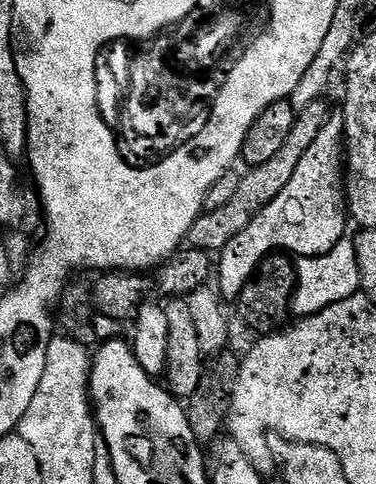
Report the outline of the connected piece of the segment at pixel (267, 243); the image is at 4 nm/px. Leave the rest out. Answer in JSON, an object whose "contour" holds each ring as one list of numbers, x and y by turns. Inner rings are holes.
{"contour":[[331,112,326,118,320,135,312,142,312,147,300,159,296,175,292,180,232,243,228,243,216,257,216,284,219,293,227,302,237,302,240,291,252,279,258,265,275,251,285,251,298,257,319,257,332,251,340,239,347,236,348,210,344,188,344,134,346,114]]}

